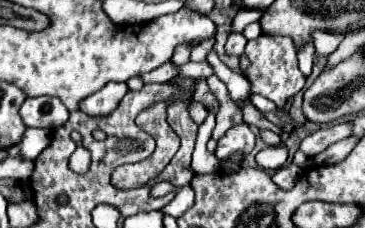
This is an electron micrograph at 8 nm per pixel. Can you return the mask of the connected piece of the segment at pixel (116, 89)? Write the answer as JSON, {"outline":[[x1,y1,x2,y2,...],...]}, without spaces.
{"outline":[[108,83,108,87,102,87,100,91,92,93,88,99,80,101,80,111,86,115,110,115,122,97,128,93,126,83]]}

